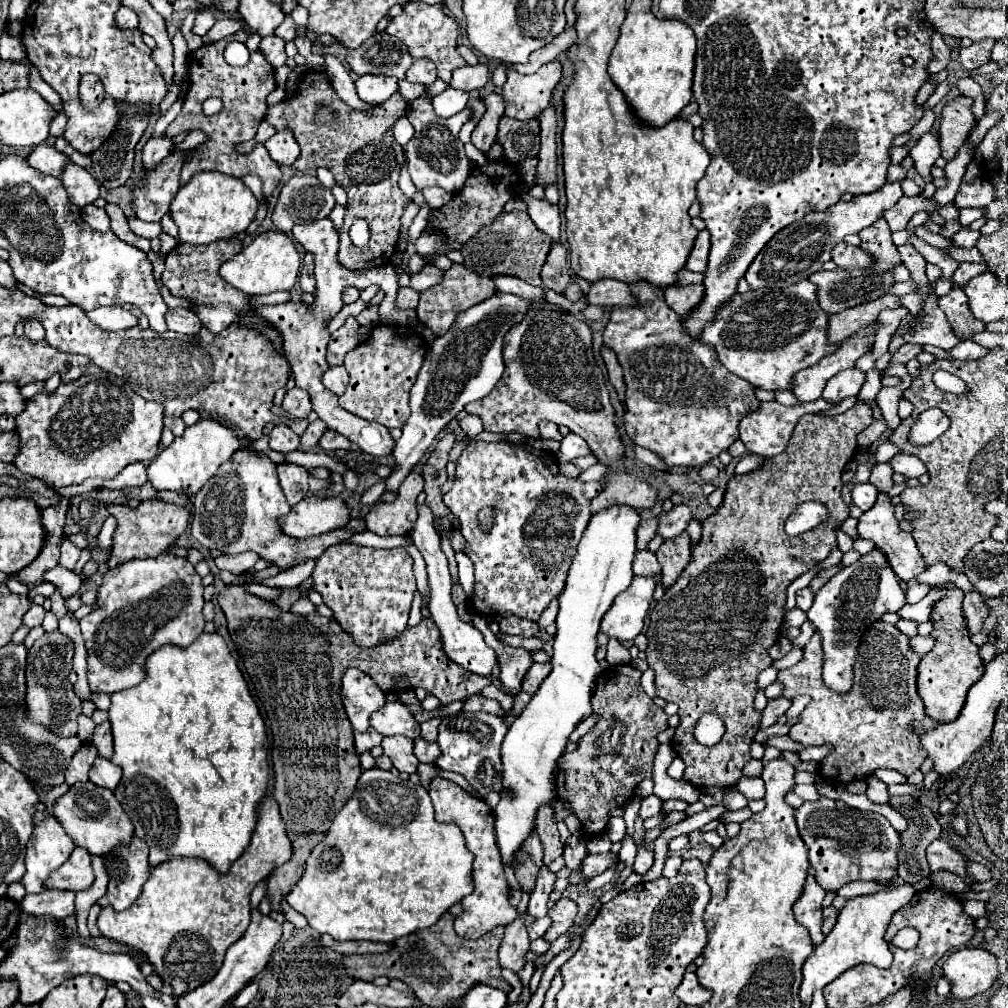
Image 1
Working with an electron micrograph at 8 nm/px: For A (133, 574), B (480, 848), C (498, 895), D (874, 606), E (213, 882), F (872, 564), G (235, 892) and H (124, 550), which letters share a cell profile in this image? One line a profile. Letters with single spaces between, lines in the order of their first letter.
A
B C
D F
E G
H

